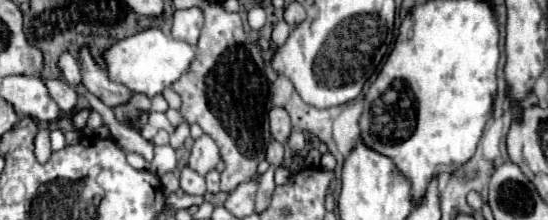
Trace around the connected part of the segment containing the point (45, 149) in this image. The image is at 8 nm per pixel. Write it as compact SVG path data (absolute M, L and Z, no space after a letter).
M41 127L35 137L35 157L39 163L47 163L51 157L51 145L49 145L49 127Z

